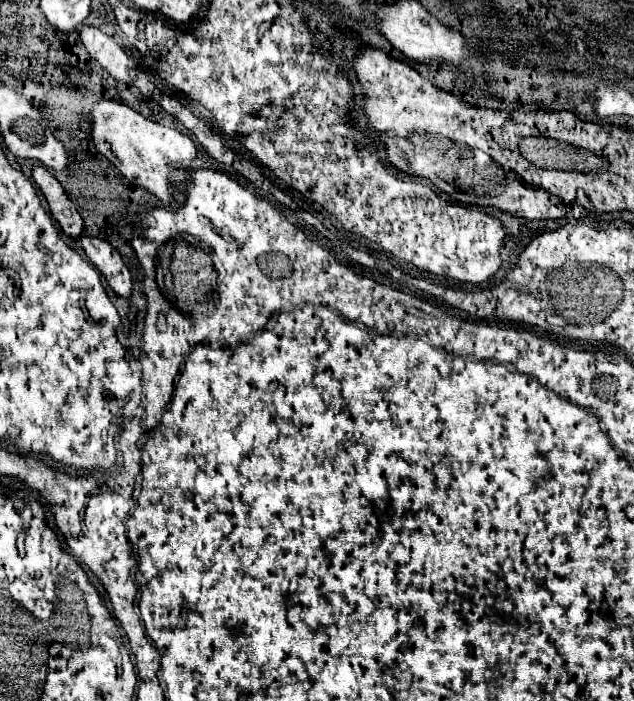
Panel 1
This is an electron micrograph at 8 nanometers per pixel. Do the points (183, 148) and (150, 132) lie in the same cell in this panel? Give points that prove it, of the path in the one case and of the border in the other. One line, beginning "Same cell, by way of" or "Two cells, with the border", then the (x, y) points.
Same cell, by way of (172, 146)

